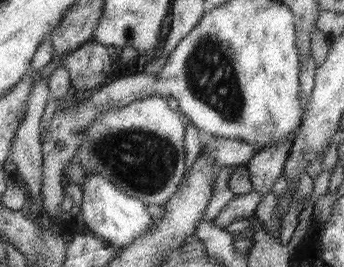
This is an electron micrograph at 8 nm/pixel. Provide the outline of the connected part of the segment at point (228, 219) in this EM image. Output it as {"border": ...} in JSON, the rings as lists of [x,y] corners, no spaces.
{"border":[[[253,191],[245,195],[234,196],[228,205],[222,209],[219,216],[213,221],[221,229],[226,229],[233,222],[248,219],[256,215],[257,208],[265,195]]]}

